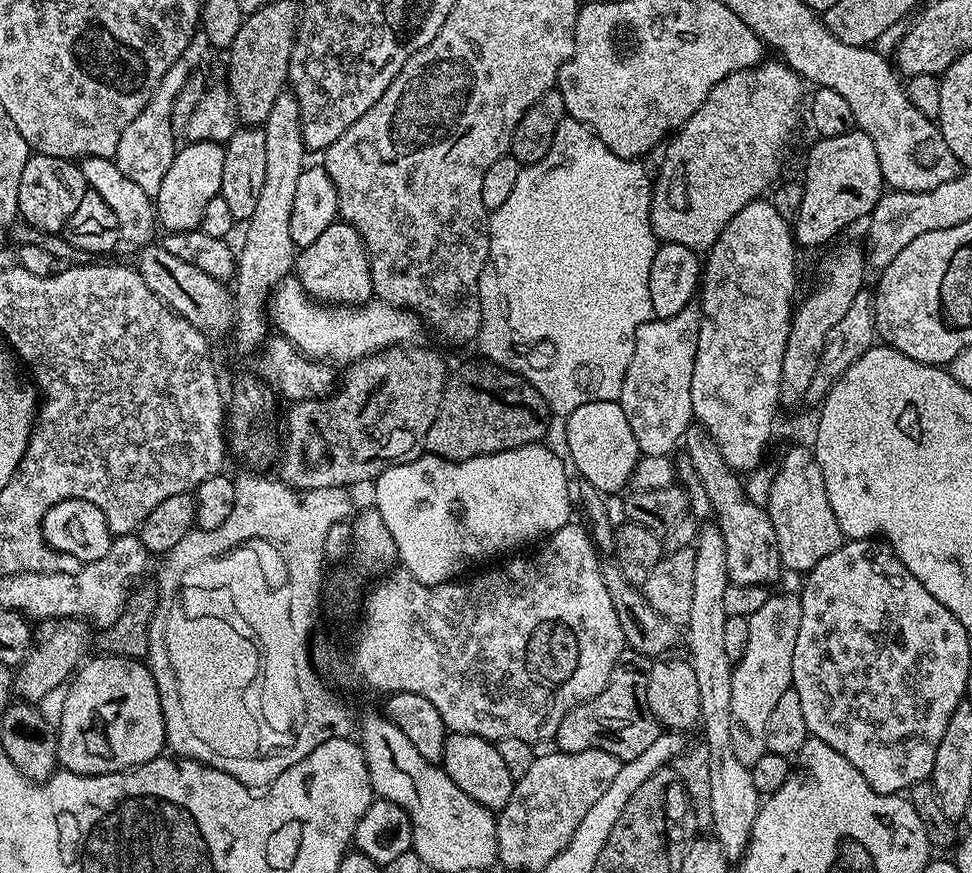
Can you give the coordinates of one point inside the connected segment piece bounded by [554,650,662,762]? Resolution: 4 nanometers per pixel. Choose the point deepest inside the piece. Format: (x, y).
(619, 720)

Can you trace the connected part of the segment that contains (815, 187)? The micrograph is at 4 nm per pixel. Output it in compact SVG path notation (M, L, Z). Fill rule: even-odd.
M853 130L838 138L817 139L816 145L808 152L808 165L804 168L802 183L802 208L794 221L794 239L801 249L816 248L839 234L840 228L848 228L855 220L863 221L872 215L874 206L886 191L882 178L882 166L878 166L878 150L865 132Z

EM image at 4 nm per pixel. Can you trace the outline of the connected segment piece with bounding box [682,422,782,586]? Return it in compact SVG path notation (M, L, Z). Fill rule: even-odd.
M693 422L685 430L682 448L685 448L686 457L693 464L706 494L709 495L714 513L714 523L726 542L726 570L728 571L729 581L733 584L771 585L771 580L778 579L780 572L782 573L782 565L778 554L778 542L774 538L774 526L768 517L767 507L750 502L750 498L744 492L741 477L733 472L726 460L722 458L722 452L718 450L718 444L714 442L714 438L710 438L710 434L703 426Z

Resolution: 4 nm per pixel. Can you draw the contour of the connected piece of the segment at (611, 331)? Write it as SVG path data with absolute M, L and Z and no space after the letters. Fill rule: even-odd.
M566 118L558 126L554 134L554 142L546 154L538 162L521 167L518 182L510 193L510 198L502 202L502 206L491 209L488 217L488 261L480 275L480 301L482 302L482 326L478 337L481 357L491 363L500 365L508 372L518 373L523 380L530 382L542 398L546 398L549 413L567 418L570 413L586 403L599 400L619 401L622 394L622 378L626 378L626 366L630 366L630 358L634 358L634 342L638 326L653 319L650 306L650 262L654 262L654 254L658 241L650 222L650 202L652 201L652 185L650 172L643 168L640 160L618 158L606 142L596 137L582 122Z

